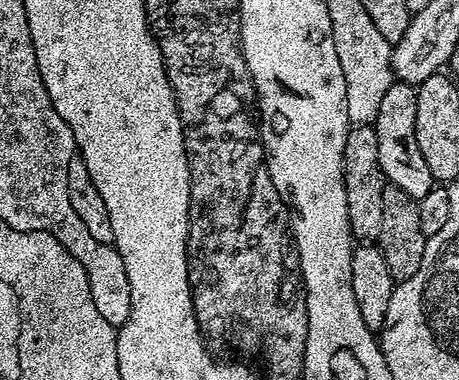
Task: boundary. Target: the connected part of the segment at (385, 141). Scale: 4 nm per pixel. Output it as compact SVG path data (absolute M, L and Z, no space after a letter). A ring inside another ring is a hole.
M394 82L386 90L378 110L374 113L374 127L378 134L378 162L382 166L385 181L417 201L433 188L434 181L430 166L426 166L426 158L422 158L422 150L418 150L415 117L416 88L411 84Z

